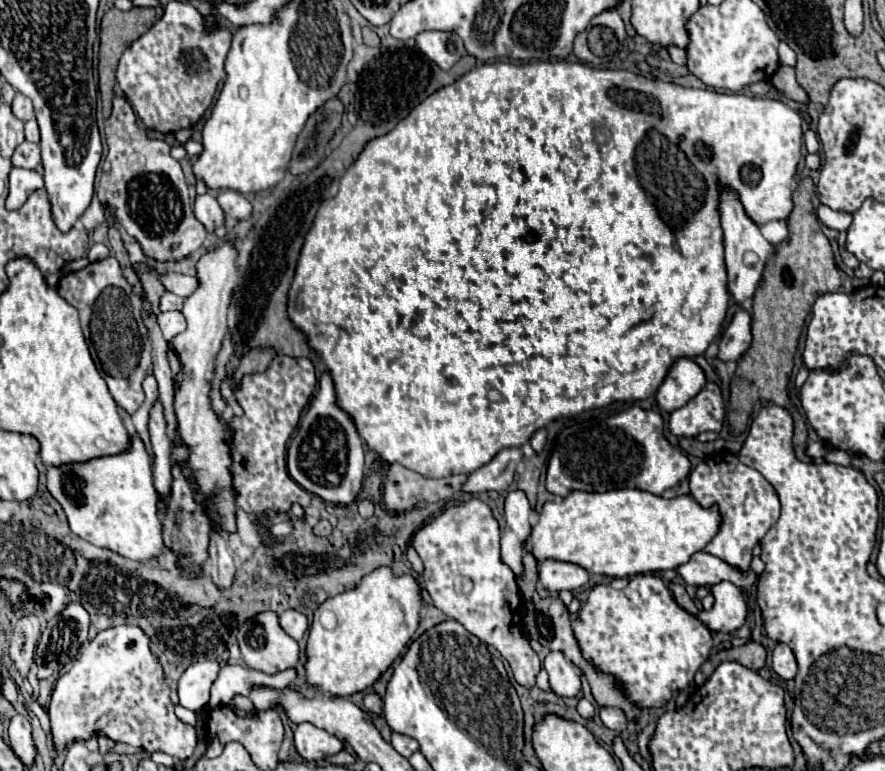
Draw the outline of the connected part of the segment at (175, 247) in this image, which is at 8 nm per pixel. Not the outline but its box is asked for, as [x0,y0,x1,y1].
[99,98,207,262]

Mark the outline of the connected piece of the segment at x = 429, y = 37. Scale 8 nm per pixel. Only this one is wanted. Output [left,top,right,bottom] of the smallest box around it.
[417,32,465,70]

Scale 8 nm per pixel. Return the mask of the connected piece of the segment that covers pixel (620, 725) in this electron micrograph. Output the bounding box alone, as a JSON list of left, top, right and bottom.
[599,707,627,732]

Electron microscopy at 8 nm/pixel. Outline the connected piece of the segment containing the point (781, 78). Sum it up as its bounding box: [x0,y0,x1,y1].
[771,68,809,102]

